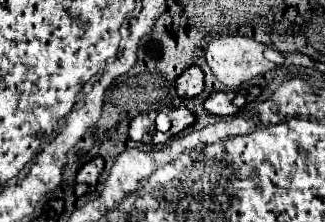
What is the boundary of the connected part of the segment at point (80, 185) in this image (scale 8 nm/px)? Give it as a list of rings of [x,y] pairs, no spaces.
[[[95,158],[87,164],[83,164],[75,178],[75,196],[83,196],[85,192],[91,192],[97,184],[101,170],[103,170],[103,158]]]

